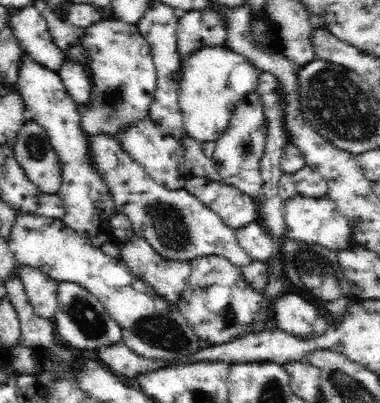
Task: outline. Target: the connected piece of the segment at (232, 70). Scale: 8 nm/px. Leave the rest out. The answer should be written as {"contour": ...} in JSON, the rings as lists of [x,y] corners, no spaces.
{"contour":[[[207,46],[195,50],[181,63],[178,103],[186,133],[199,142],[216,141],[229,126],[237,104],[258,88],[260,70],[246,56],[224,46]]]}

